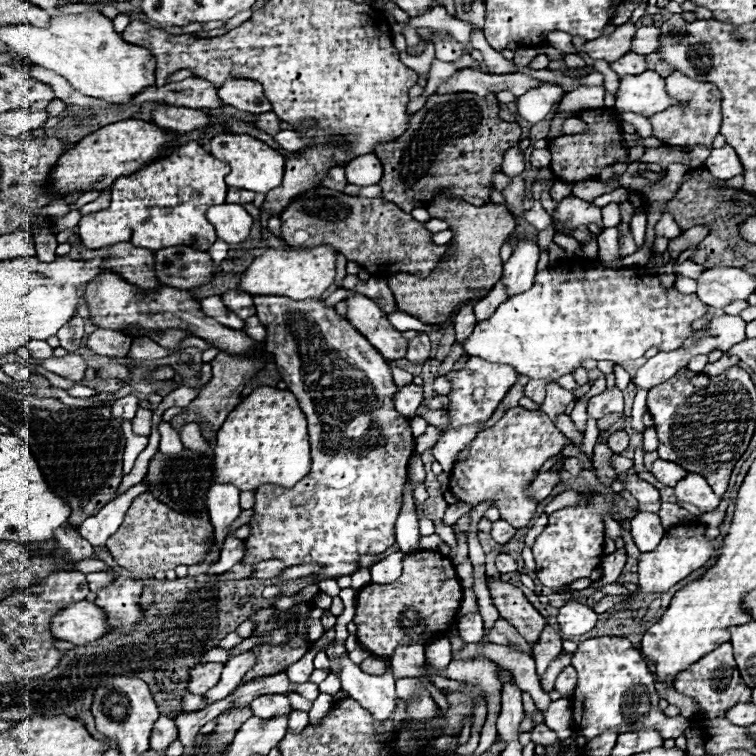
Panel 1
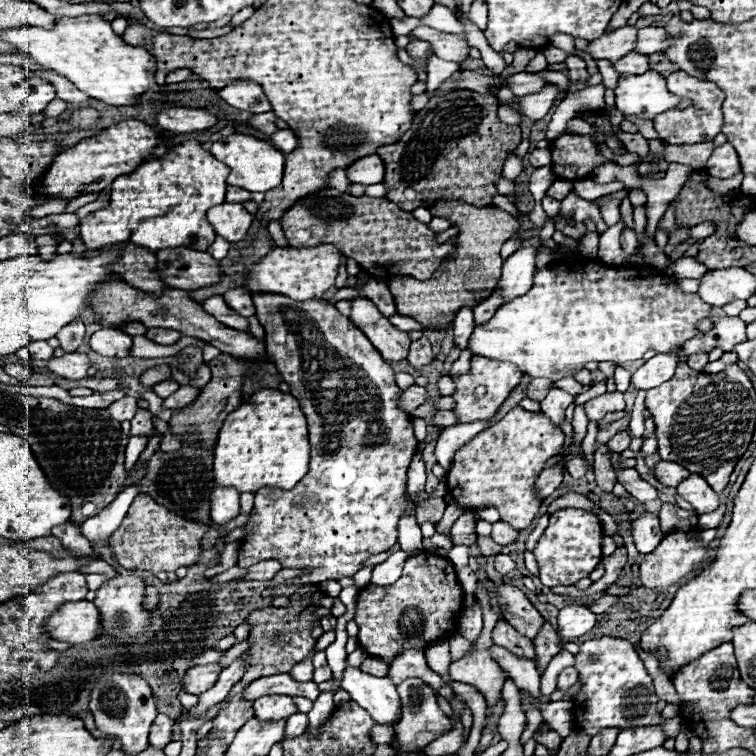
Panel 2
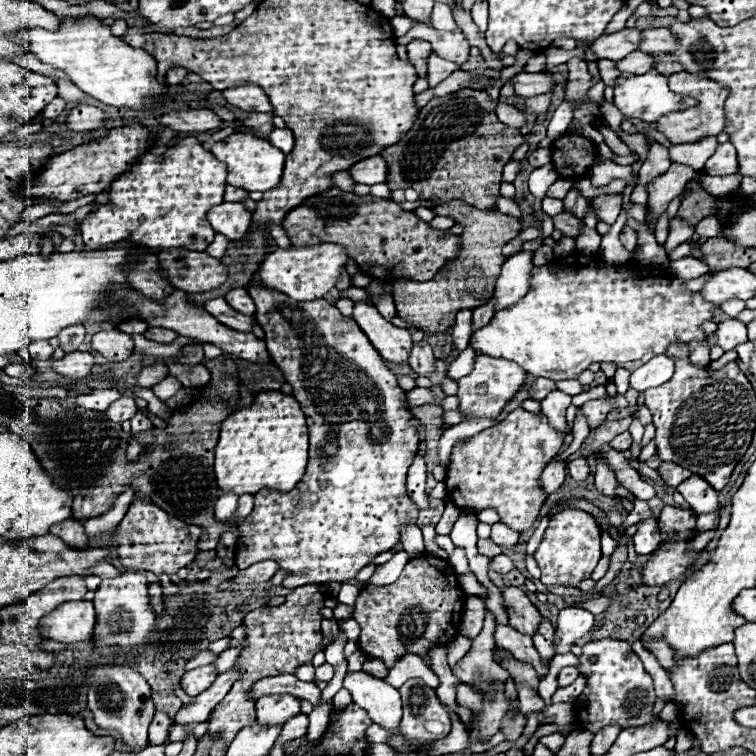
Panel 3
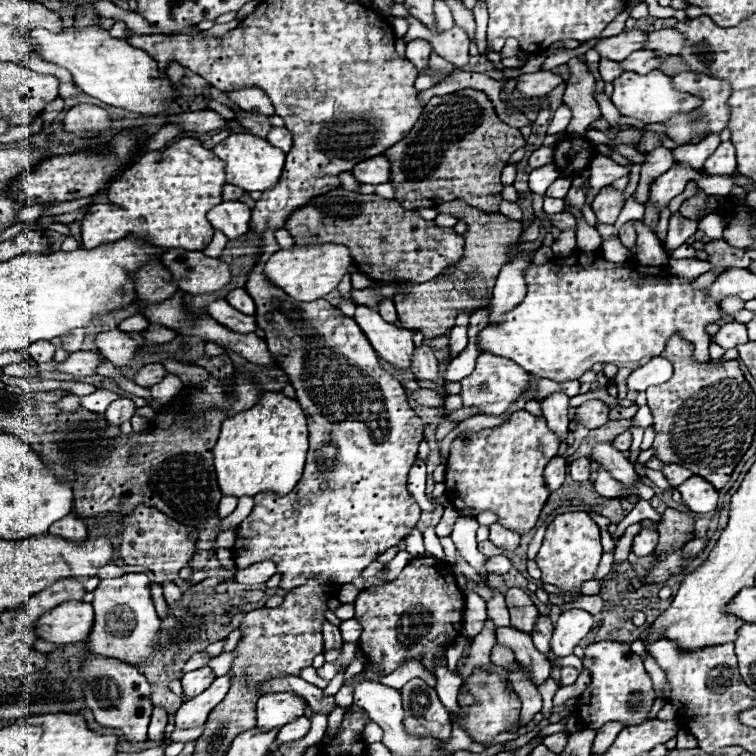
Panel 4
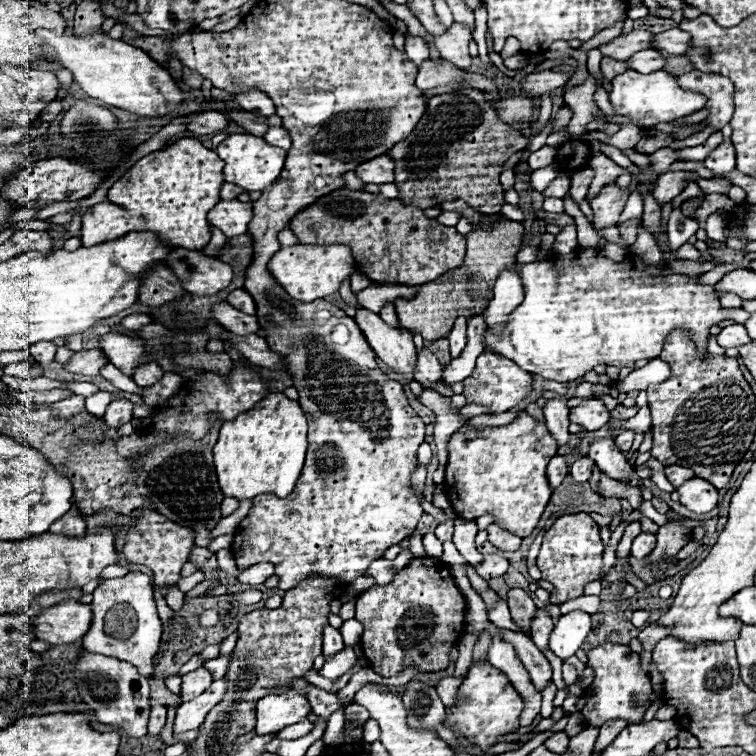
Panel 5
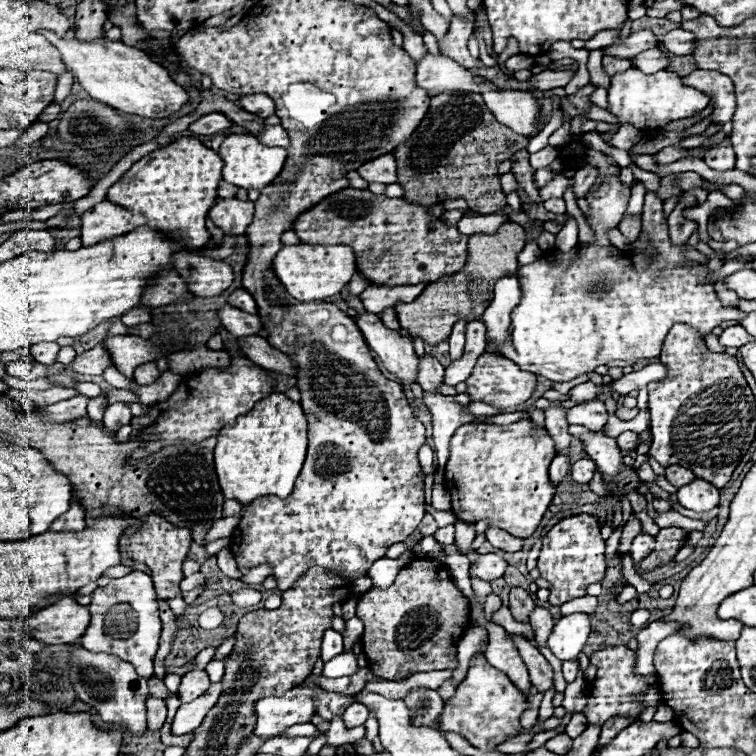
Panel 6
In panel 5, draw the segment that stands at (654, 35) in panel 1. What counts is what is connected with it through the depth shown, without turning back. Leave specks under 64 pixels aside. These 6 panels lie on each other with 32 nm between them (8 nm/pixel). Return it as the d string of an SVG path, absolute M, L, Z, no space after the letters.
M672 28L668 32L656 34L652 48L658 48L660 52L666 52L666 54L682 56L682 54L686 54L686 48L690 48L690 34L678 30L678 28Z

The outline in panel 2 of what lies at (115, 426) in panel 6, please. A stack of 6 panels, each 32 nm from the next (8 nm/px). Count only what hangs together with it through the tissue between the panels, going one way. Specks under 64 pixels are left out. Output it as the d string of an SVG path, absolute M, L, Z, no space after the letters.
M124 396L122 400L116 400L110 404L108 412L110 412L110 418L112 420L118 420L118 422L124 422L124 420L132 420L134 414L136 414L138 406L136 406L136 398L132 396Z

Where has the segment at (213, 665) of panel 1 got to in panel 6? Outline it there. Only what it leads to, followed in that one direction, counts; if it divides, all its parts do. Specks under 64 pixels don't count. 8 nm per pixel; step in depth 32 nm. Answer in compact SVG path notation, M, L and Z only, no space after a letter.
M192 670L192 672L184 674L182 682L180 682L180 688L178 688L180 702L196 700L198 696L202 696L202 692L206 692L208 686L210 686L208 674L204 670Z

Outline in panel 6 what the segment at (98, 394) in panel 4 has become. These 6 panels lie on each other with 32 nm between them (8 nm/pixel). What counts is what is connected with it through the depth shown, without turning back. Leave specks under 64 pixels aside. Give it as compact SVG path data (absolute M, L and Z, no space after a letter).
M102 393L98 398L89 399L87 413L94 422L101 422L103 420L104 404L108 404L106 393Z

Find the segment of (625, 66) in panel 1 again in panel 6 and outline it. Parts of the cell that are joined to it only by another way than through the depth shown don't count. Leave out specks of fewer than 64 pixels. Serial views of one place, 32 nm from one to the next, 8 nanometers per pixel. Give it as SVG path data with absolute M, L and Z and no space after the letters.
M652 48L652 50L646 50L646 52L638 54L638 56L634 56L634 60L636 60L634 68L642 70L644 74L654 74L654 72L660 72L660 70L664 70L664 68L670 64L670 60L668 60L666 52L662 52L662 48Z

